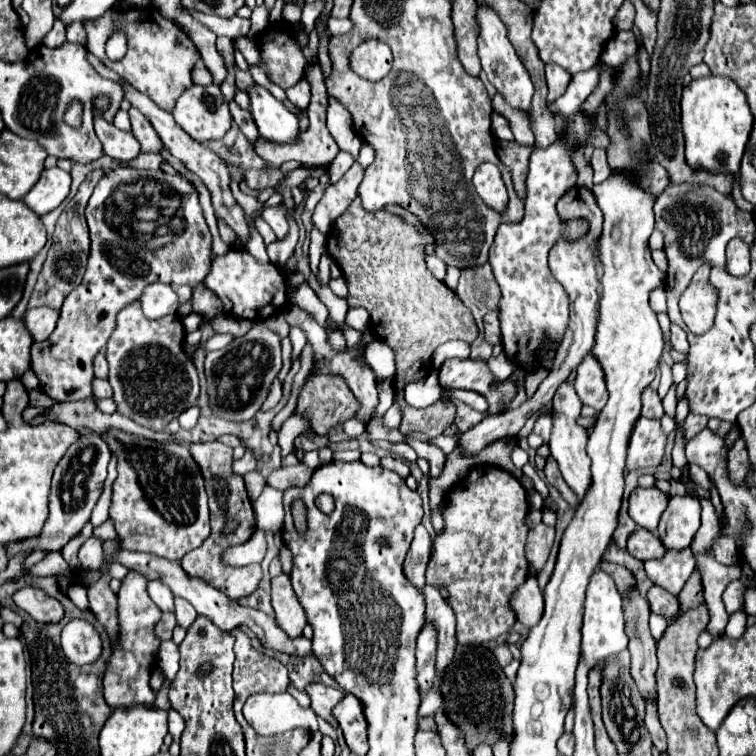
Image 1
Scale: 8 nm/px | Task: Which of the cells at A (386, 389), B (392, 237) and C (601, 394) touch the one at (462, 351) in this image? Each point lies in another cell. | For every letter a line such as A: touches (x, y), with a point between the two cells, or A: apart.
A: apart
B: touches (441, 344)
C: apart

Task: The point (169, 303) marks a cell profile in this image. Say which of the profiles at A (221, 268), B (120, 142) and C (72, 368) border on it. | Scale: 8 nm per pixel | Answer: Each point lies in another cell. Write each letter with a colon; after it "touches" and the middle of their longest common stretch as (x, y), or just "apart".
A: apart
B: apart
C: touches (154, 282)

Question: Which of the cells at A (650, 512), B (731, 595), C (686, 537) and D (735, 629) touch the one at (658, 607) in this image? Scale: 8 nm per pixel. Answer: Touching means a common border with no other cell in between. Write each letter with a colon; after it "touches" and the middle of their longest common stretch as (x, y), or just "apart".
A: apart
B: apart
C: apart
D: apart

